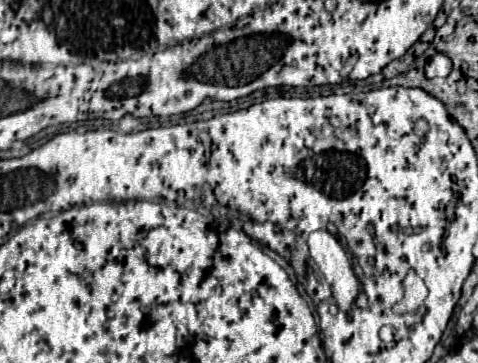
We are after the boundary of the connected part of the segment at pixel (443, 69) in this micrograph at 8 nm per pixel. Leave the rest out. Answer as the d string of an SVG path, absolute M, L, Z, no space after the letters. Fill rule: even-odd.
M434 54L426 64L426 78L446 78L450 74L450 58L446 54Z

